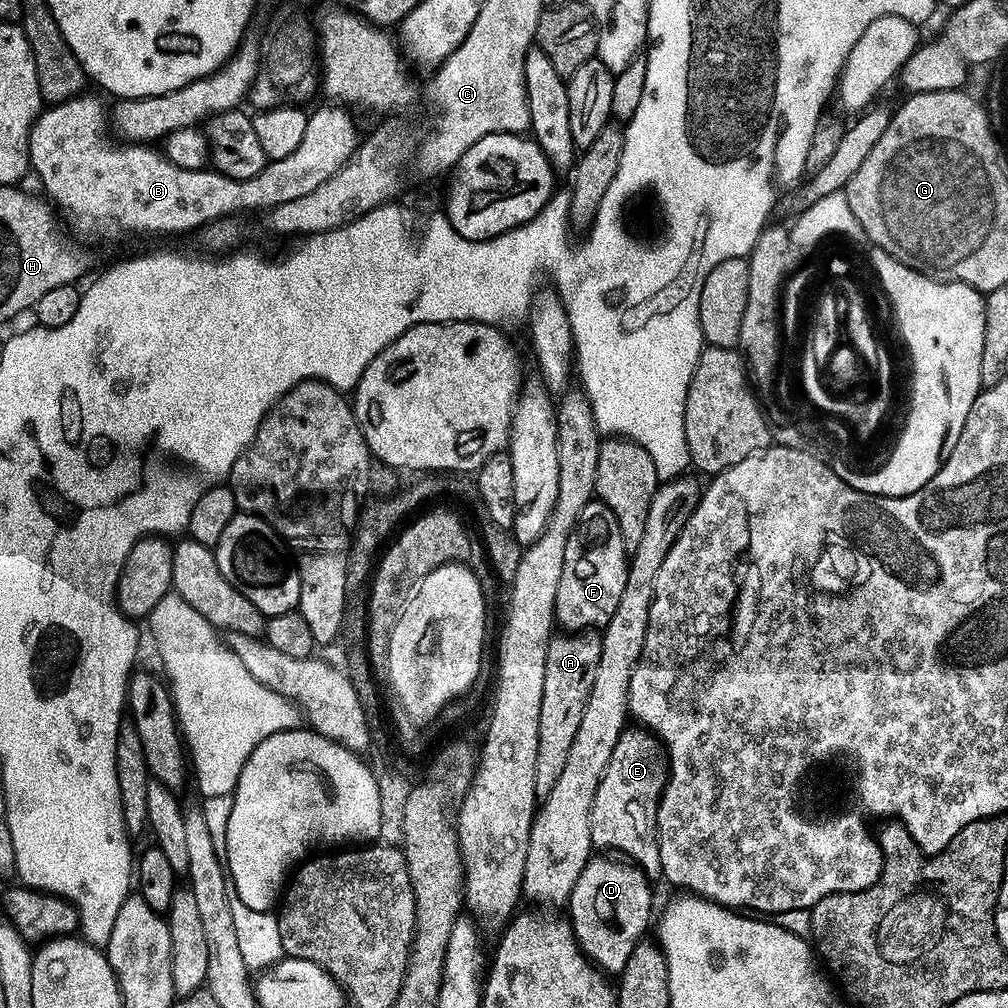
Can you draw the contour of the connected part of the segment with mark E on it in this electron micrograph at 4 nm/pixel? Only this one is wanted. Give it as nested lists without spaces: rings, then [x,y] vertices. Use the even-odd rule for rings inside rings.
[[[643,726],[625,727],[610,754],[610,762],[594,794],[590,810],[593,849],[619,854],[639,866],[645,876],[659,877],[662,869],[656,841],[656,811],[669,775],[670,768],[666,763],[666,752],[661,741]]]

